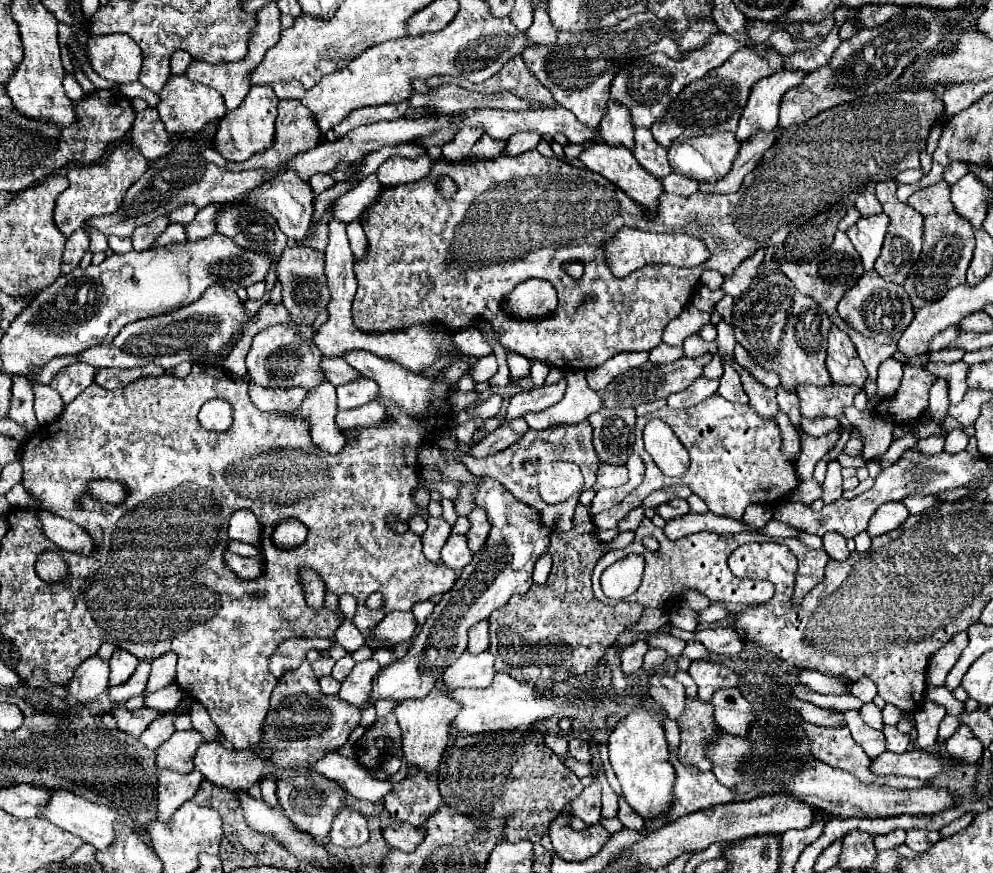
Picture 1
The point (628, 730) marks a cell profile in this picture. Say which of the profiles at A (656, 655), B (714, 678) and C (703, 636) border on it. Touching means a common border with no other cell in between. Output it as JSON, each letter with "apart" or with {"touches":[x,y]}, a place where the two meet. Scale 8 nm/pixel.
{"A":"apart","B":"apart","C":"apart"}

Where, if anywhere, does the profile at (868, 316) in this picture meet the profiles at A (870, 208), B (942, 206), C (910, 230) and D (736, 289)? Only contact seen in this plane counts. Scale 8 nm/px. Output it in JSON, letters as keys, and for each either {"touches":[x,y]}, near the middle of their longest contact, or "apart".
{"A":"apart","B":{"touches":[908,296]},"C":{"touches":[886,279]},"D":"apart"}

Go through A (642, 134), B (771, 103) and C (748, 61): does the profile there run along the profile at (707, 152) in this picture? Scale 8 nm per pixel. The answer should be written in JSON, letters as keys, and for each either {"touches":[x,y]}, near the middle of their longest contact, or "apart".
{"A":{"touches":[668,160]},"B":{"touches":[736,139]},"C":{"touches":[699,135]}}

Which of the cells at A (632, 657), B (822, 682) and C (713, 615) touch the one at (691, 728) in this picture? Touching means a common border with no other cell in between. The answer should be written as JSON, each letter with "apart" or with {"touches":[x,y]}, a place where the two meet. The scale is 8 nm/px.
{"A":"apart","B":"apart","C":"apart"}

